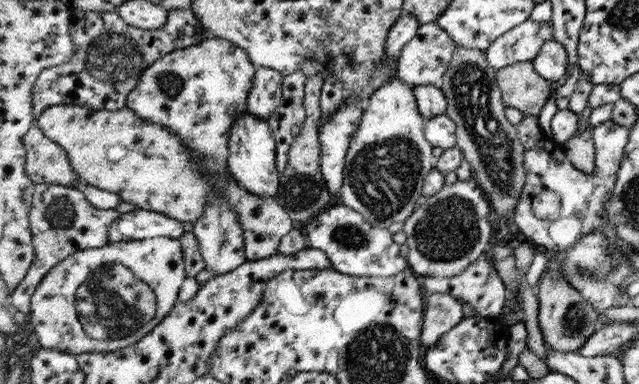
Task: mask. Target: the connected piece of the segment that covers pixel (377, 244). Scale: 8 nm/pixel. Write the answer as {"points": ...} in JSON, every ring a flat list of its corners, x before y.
{"points":[[341,203,304,223,308,247,327,255,335,271,355,277,391,277,400,274,405,268,405,257,399,253,399,245,389,239,389,228,372,226,357,211]]}

